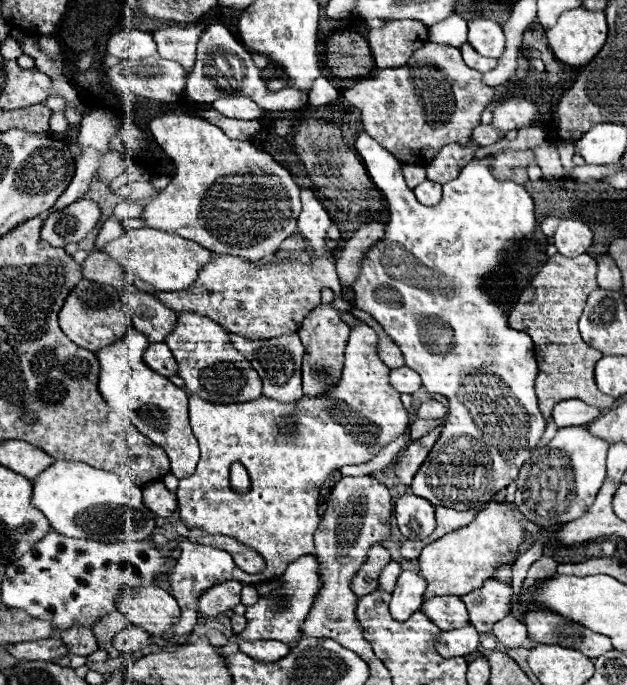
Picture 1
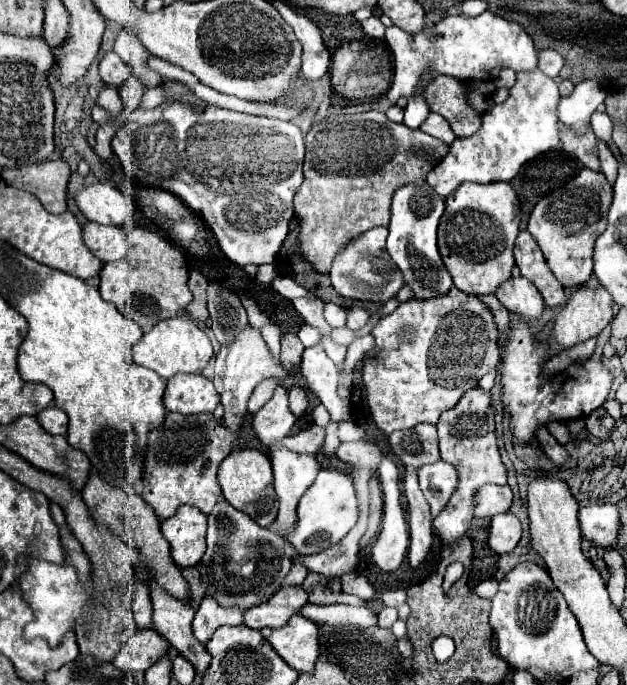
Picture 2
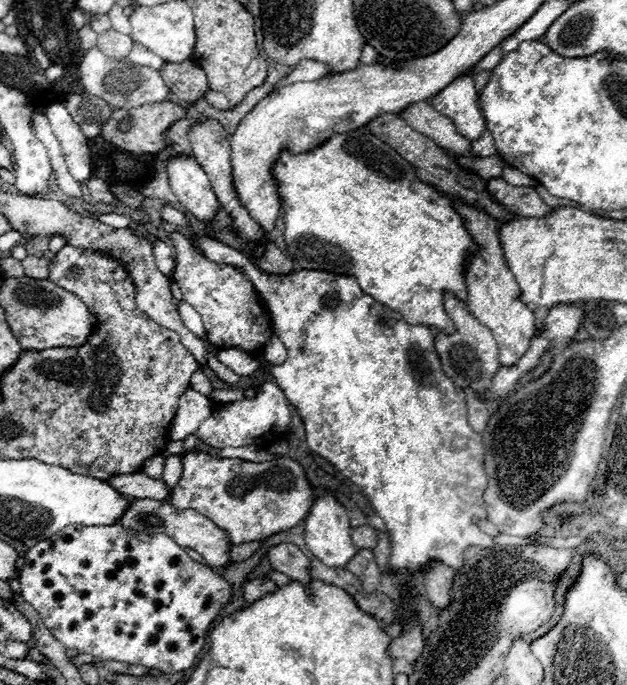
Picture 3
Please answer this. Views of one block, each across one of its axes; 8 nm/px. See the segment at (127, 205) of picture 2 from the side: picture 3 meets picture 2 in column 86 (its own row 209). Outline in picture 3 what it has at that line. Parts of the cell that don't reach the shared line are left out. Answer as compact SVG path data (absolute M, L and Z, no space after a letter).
M192 156L172 158L166 172L170 186L186 212L194 214L204 224L212 222L218 212L218 200L206 172L196 164L196 160Z

